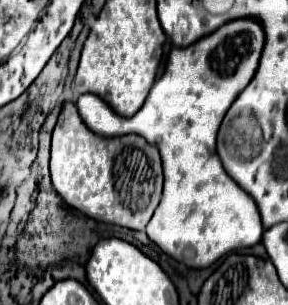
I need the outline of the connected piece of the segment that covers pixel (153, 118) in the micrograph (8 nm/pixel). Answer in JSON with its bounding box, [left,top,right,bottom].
[77,19,265,269]

